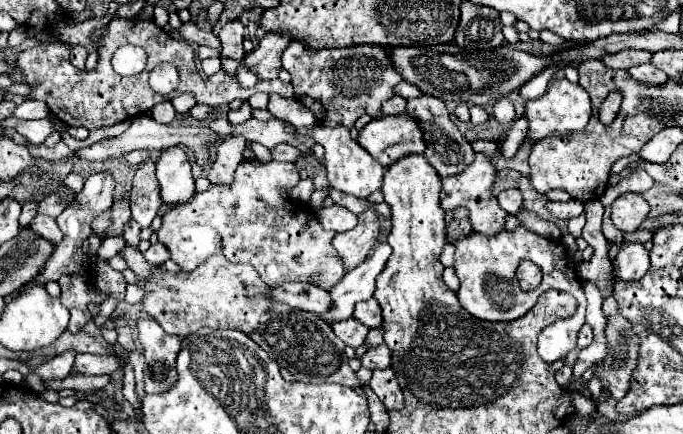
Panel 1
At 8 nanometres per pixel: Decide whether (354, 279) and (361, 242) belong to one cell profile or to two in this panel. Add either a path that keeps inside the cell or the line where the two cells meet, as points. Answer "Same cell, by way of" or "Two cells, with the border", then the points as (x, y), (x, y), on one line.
Two cells, with the border (348, 271), (364, 262), (365, 258), (370, 256), (372, 249), (380, 241)

